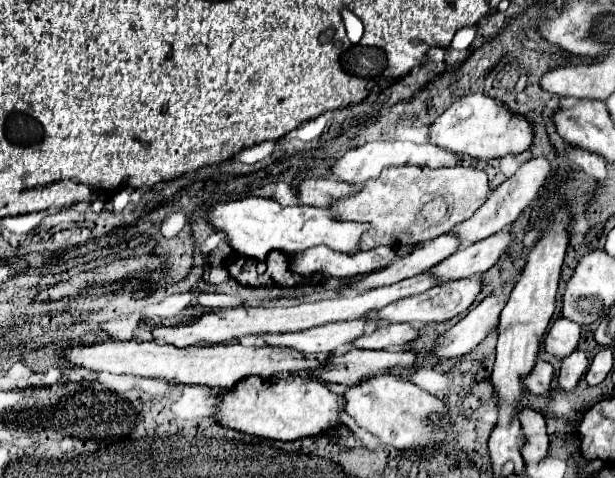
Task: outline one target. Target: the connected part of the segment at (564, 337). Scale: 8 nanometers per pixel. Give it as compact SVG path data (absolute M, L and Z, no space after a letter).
M559 317L545 335L545 351L549 355L563 359L577 349L579 339L581 339L581 325L565 317Z

